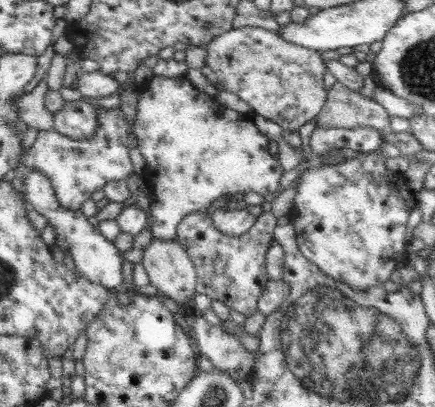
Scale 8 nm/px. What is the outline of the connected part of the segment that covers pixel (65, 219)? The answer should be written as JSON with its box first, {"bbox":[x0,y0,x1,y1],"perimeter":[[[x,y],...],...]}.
{"bbox":[24,170,126,291],"perimeter":[[[39,170],[29,171],[24,180],[25,199],[31,204],[31,209],[43,215],[48,223],[55,230],[55,238],[59,244],[60,251],[71,256],[75,262],[75,268],[79,269],[89,280],[95,281],[106,289],[114,291],[121,284],[125,284],[123,280],[123,262],[126,261],[124,253],[115,246],[114,241],[107,240],[99,227],[92,226],[86,217],[76,211],[66,209],[57,198],[55,189],[51,180],[45,178],[43,172]]]}

